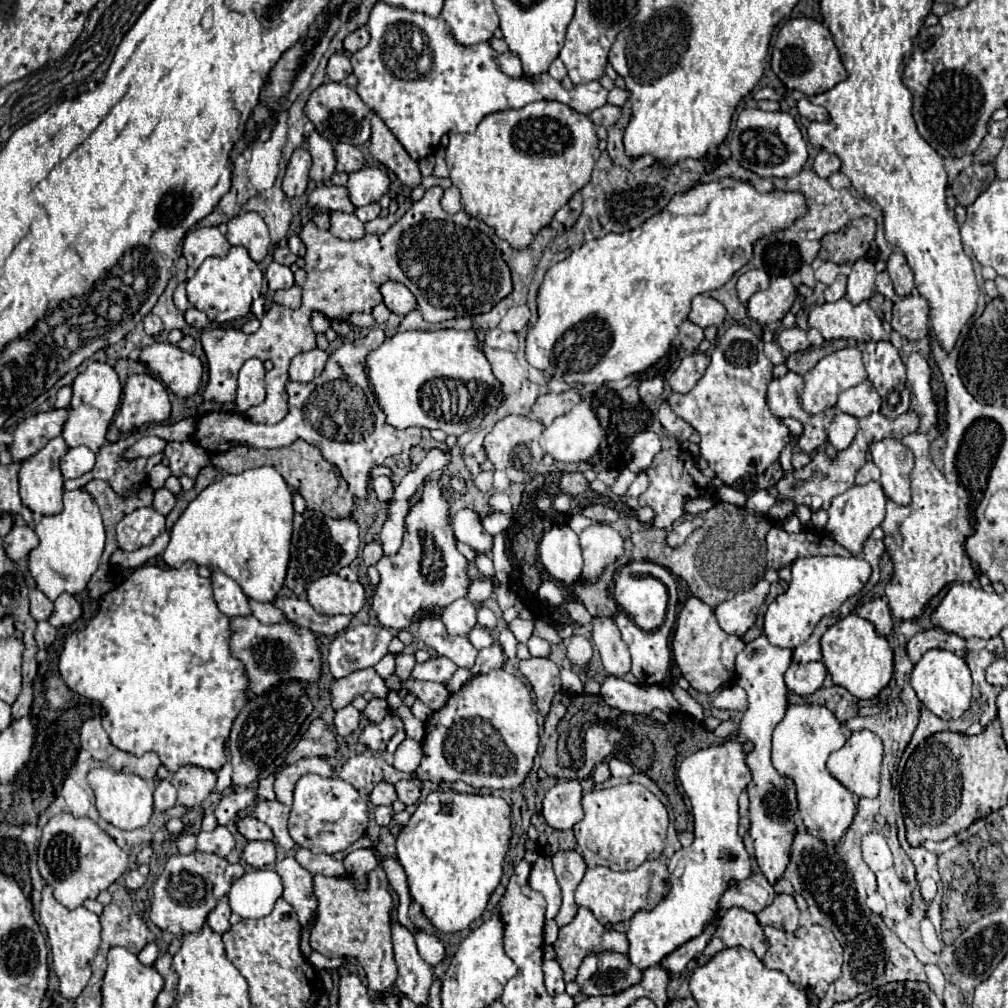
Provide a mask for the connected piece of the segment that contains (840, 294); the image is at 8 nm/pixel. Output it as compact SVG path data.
M838 274L838 278L826 288L824 298L826 298L826 302L836 302L836 300L844 298L844 294L846 294L846 276Z

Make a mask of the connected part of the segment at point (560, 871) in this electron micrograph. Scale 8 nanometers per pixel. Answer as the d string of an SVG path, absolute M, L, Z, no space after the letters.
M558 852L551 858L558 884L562 888L562 908L556 916L556 924L570 924L578 912L575 902L575 892L580 880L584 878L586 864L578 852Z

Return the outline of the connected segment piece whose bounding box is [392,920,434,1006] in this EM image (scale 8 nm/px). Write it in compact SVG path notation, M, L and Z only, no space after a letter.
M392 920L392 944L398 964L396 988L418 1006L426 1006L428 992L434 982L432 968L420 958L412 932L402 928L396 920Z

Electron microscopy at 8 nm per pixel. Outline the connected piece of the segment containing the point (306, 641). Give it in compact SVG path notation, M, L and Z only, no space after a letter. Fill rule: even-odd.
M254 616L232 618L232 654L244 662L246 674L250 678L250 690L254 694L264 694L282 680L298 678L302 682L314 682L320 676L320 652L316 636L308 628L296 624L262 624Z

